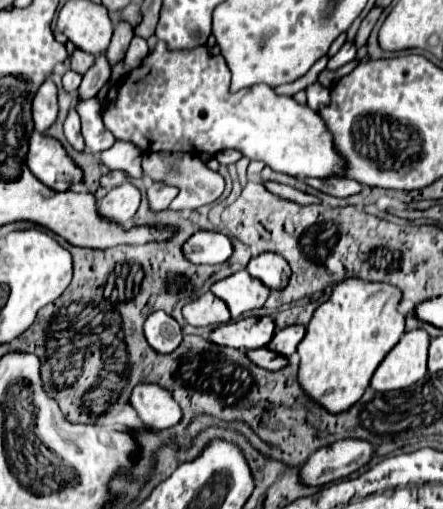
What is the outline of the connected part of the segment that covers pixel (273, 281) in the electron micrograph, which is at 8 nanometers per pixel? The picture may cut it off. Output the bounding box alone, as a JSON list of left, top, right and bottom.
[246,252,290,290]

